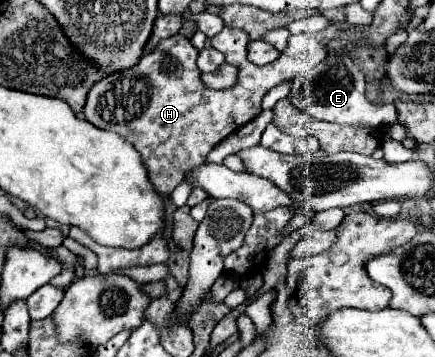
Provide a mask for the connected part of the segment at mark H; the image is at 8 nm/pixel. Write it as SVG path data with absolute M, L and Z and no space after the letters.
M224 27L220 33L211 38L211 43L214 48L223 53L226 63L238 65L238 69L240 69L238 83L232 89L210 91L202 83L200 69L196 67L198 49L190 43L188 37L178 33L178 35L172 35L170 39L162 39L160 45L156 45L154 51L146 53L134 69L108 75L106 79L98 81L86 95L86 105L84 105L86 121L90 121L98 129L114 131L120 137L124 137L128 143L132 143L134 149L142 155L142 161L150 173L150 183L156 187L156 191L160 195L166 195L166 197L184 181L184 175L190 169L194 169L206 161L206 155L222 139L226 139L230 133L234 133L236 129L240 129L242 125L252 121L262 111L262 99L272 87L276 87L284 81L292 81L294 77L298 77L304 71L310 71L314 65L318 65L328 55L326 47L318 39L314 39L310 33L290 35L286 51L282 51L274 63L268 63L264 67L256 67L254 63L250 63L246 59L246 45L250 43L250 37L246 37L246 33L242 33L240 29Z

